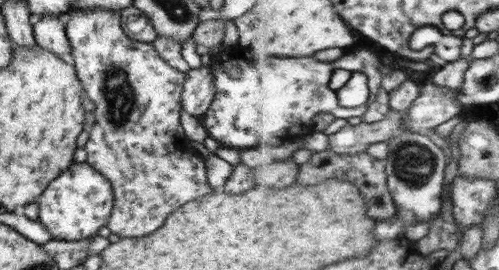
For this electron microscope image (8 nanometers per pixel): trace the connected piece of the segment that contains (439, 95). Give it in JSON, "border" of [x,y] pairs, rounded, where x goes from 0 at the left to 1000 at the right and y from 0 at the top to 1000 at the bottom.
{"border":[[[868,319],[846,337],[818,407],[814,485],[852,493],[906,437],[926,407],[922,333],[902,322]]]}

